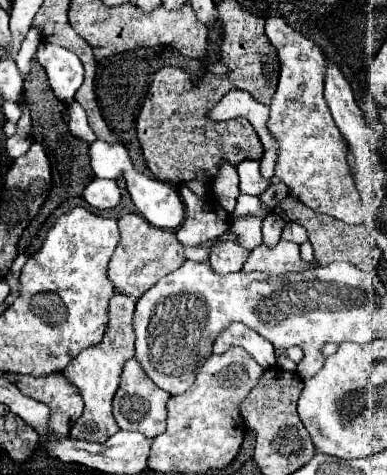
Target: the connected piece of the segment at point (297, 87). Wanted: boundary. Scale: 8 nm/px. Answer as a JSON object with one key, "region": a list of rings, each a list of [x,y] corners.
{"region":[[[268,17],[266,19],[266,37],[270,39],[272,47],[278,51],[278,59],[280,59],[280,79],[278,79],[278,89],[272,97],[272,105],[270,105],[270,121],[268,121],[268,129],[272,131],[272,135],[276,137],[278,145],[280,145],[280,153],[278,153],[278,163],[276,163],[276,177],[286,183],[290,187],[290,191],[312,211],[322,213],[322,215],[330,215],[338,221],[356,225],[364,221],[364,211],[362,211],[362,201],[360,201],[360,193],[354,185],[352,173],[348,169],[346,163],[346,145],[344,139],[340,135],[340,131],[336,129],[336,123],[332,121],[332,115],[328,113],[328,105],[324,101],[324,55],[320,51],[320,47],[316,43],[312,43],[308,37],[300,35],[298,31],[294,31],[290,25],[284,25],[284,19],[280,17]]]}

